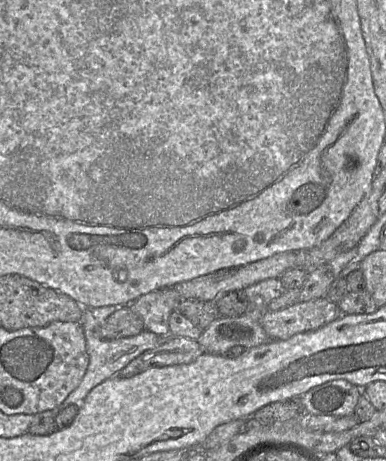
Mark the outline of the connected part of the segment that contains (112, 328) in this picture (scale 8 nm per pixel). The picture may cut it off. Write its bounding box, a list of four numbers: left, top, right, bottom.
[99,305,145,339]

